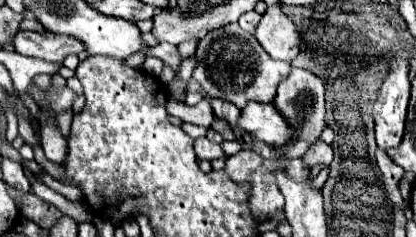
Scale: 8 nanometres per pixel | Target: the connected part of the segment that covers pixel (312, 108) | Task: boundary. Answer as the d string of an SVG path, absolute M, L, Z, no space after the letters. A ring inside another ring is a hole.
M292 69L290 75L278 85L278 95L274 99L274 105L284 113L286 119L290 119L290 123L298 129L296 133L296 139L290 143L290 145L284 145L280 147L282 151L288 151L288 157L300 157L306 153L306 149L310 147L312 141L316 141L322 133L322 129L326 127L326 121L324 121L324 81L306 71L306 69Z

